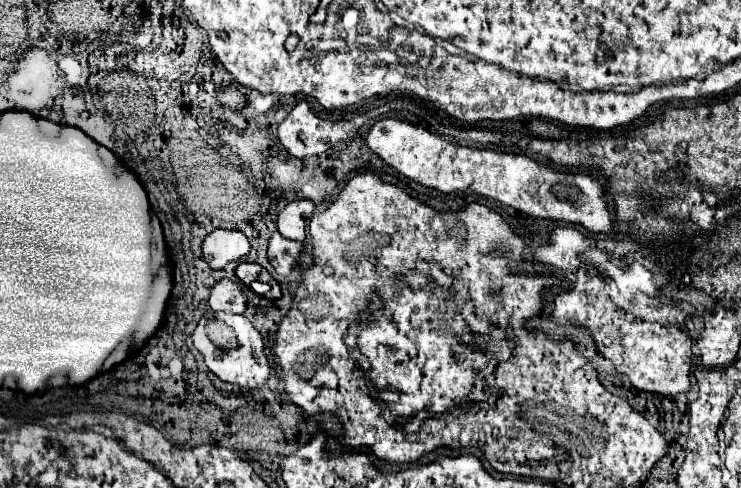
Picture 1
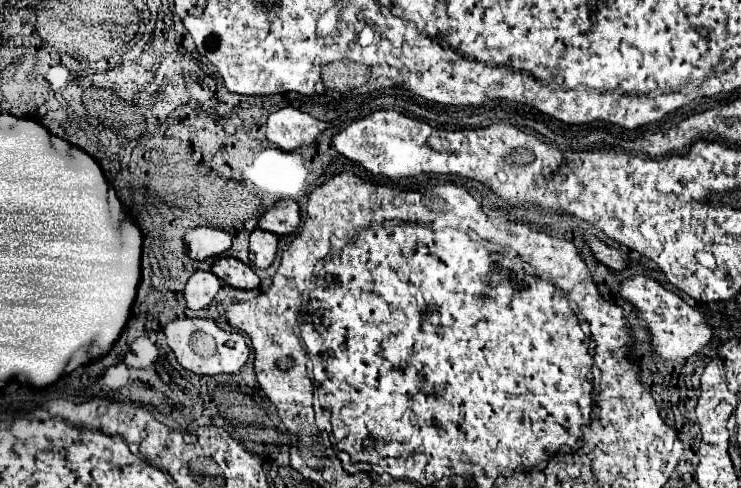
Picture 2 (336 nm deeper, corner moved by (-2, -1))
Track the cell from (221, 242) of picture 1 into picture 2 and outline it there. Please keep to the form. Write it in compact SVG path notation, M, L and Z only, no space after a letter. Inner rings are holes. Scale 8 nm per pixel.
M193 228L185 234L185 246L191 260L207 260L217 258L231 248L231 236L217 228Z

